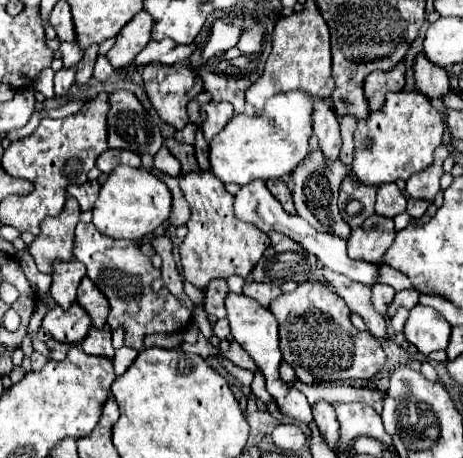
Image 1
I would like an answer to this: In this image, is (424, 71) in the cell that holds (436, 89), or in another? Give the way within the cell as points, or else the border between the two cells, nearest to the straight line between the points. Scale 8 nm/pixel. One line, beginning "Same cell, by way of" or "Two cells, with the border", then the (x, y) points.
Same cell, by way of (434, 89)

